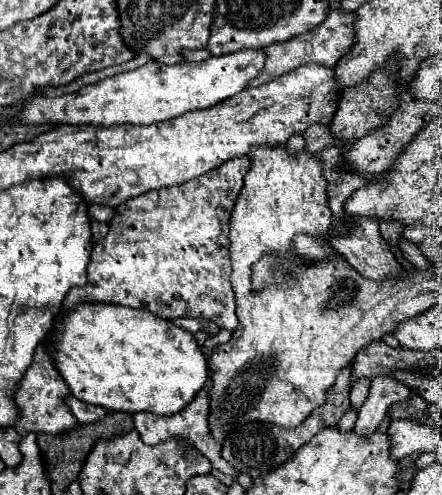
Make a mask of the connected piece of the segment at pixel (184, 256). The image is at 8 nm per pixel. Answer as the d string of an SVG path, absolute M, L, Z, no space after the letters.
M232 158L224 162L224 166L200 176L198 180L190 180L182 186L170 186L146 192L144 196L136 196L126 200L116 208L116 216L110 222L110 232L102 242L98 242L92 250L92 262L88 266L88 284L84 286L84 294L80 300L80 288L72 288L68 298L64 300L64 308L74 308L80 302L108 302L130 308L148 308L152 314L172 320L172 318L198 318L212 320L220 328L230 332L236 330L238 318L234 314L236 300L230 284L230 250L228 250L228 232L230 232L230 212L236 204L236 198L242 190L242 180L250 170L250 158Z

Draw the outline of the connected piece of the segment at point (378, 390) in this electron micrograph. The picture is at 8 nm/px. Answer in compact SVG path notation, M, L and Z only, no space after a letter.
M390 376L372 378L370 394L360 408L360 416L356 420L354 432L360 436L372 434L378 428L378 424L382 422L382 418L386 416L390 404L408 400L408 394L412 394L412 390Z

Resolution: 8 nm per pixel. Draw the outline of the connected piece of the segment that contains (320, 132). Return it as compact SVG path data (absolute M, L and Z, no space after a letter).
M318 124L318 126L310 126L306 132L304 132L304 140L306 140L306 150L308 152L320 152L322 148L326 146L332 146L336 144L336 140L332 140L332 134L330 134L330 128L324 126L324 124Z

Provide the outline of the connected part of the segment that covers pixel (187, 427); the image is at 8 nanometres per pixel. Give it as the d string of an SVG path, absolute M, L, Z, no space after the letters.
M210 380L204 384L202 392L196 394L196 398L186 406L182 408L180 412L172 414L172 416L156 416L156 414L148 414L148 412L138 412L134 414L134 426L136 430L140 432L140 438L144 444L160 444L168 438L174 438L174 436L182 436L182 438L188 438L190 444L200 450L210 462L214 468L218 468L220 472L236 478L236 470L220 456L220 444L216 444L216 440L212 440L212 434L208 432L208 388L210 388Z

